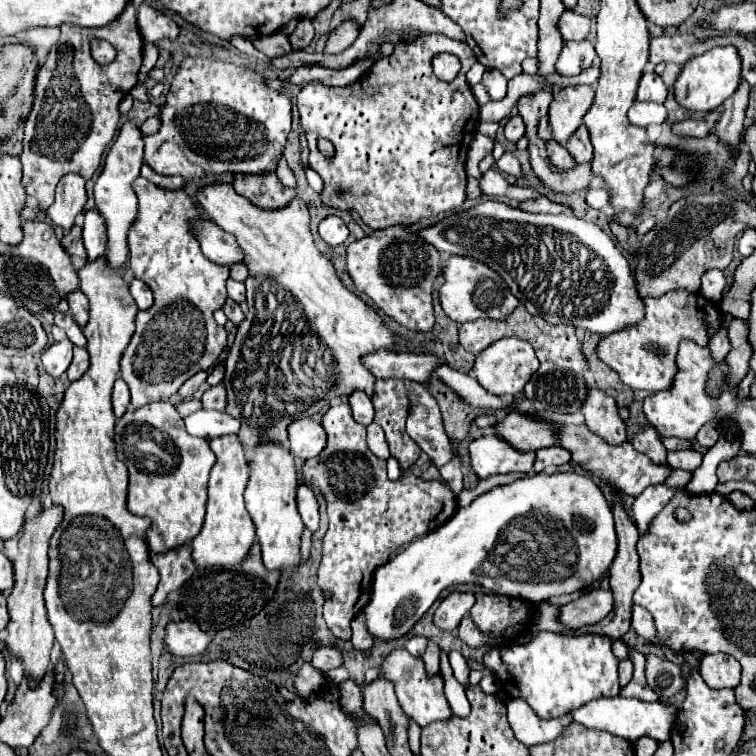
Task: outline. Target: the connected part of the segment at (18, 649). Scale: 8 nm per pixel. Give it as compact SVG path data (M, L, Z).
M51 507L35 515L33 519L27 519L23 537L19 541L19 553L13 561L15 567L15 587L7 597L7 607L9 607L9 625L7 625L7 647L13 655L21 657L25 663L25 671L29 679L41 679L49 667L49 651L53 647L55 635L53 627L47 619L45 603L43 603L43 589L47 581L47 571L49 571L49 541L55 533L55 529L61 525L61 507Z

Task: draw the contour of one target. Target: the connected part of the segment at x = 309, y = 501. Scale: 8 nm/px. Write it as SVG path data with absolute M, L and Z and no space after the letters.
M301 485L297 489L297 509L305 527L315 531L319 527L319 505L313 491L307 485Z

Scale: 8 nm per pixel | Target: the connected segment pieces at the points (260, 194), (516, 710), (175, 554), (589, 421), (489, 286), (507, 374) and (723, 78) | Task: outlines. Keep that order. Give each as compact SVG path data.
M235 175L233 189L265 211L283 209L295 197L295 189L283 187L277 175Z
M511 699L507 703L507 713L513 733L527 747L557 739L557 735L561 735L561 731L565 731L565 727L573 723L569 715L557 719L539 719L525 703L525 699Z
M191 545L177 547L177 549L161 553L161 555L153 553L151 561L159 569L159 575L161 575L157 591L151 597L153 607L163 605L167 595L171 591L179 589L197 571L197 567L193 563L193 557L191 557Z
M587 387L587 397L581 405L585 425L611 445L621 445L627 441L625 423L617 413L615 399L597 387Z
M451 257L443 267L443 279L445 283L439 289L439 299L441 299L443 311L455 323L477 321L477 319L505 319L519 305L517 297L509 291L507 283L495 271L491 271L483 263L477 263L475 259Z
M505 337L505 339L495 341L493 345L489 345L483 353L477 355L475 365L473 365L473 373L475 373L477 381L481 383L481 387L485 387L491 395L499 395L499 397L513 397L513 395L521 393L537 369L539 369L539 359L537 359L533 347L527 341L521 341L515 337L511 337L511 339Z
M733 45L727 47L713 47L703 55L693 57L685 63L677 83L675 83L675 97L685 109L693 111L713 111L717 109L727 97L735 93L741 83L741 57Z

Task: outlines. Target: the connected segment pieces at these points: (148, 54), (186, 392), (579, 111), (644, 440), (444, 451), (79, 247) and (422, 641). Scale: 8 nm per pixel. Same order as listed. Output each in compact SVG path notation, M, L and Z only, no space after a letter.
M145 43L145 51L143 51L143 65L141 65L141 71L139 71L139 83L147 83L147 75L149 71L155 67L155 61L157 61L159 53L157 53L157 47L151 45L151 43Z
M199 371L197 375L193 375L191 379L187 379L187 381L183 383L183 387L179 389L179 395L181 395L183 399L191 397L191 395L199 389L199 385L201 385L205 379L207 379L207 371Z
M571 85L555 91L549 107L549 125L557 143L565 145L569 141L569 137L583 123L583 117L589 111L591 103L593 89L589 85Z
M651 425L645 427L643 431L639 431L631 443L633 443L633 447L637 451L641 451L643 455L647 455L653 463L657 463L657 465L665 465L667 463L665 461L667 451L665 451L665 447L663 447L657 431Z
M411 383L407 393L411 399L411 411L407 419L409 437L417 441L417 445L431 457L437 467L447 465L455 453L445 435L437 401L419 383Z
M75 225L75 227L61 239L61 243L63 243L65 251L71 255L73 267L75 267L75 269L81 269L81 267L85 265L85 261L87 261L87 251L85 251L83 239L81 239L81 227Z
M411 637L411 639L405 643L405 649L407 649L411 655L421 657L421 655L425 653L425 645L427 645L427 639L425 639L425 637Z

